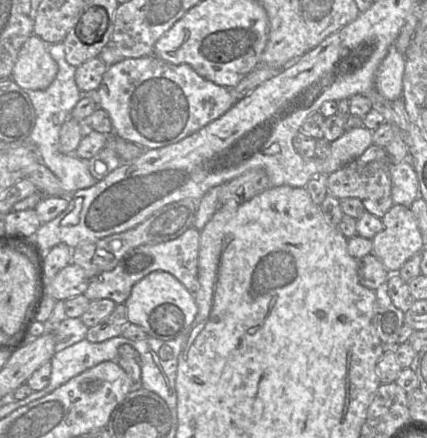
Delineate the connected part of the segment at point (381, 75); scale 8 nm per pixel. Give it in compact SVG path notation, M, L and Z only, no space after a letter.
M393 44L375 76L376 90L390 102L402 98L404 69L405 56Z

